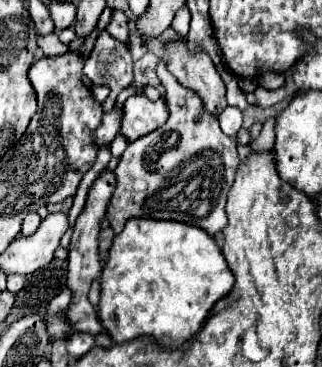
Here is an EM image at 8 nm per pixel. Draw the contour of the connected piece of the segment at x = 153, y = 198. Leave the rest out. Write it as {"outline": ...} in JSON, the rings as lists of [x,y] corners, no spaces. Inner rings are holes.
{"outline":[[[159,63],[159,79],[167,89],[169,119],[157,131],[129,143],[125,153],[119,157],[115,169],[117,183],[105,219],[111,223],[111,229],[115,233],[121,233],[125,221],[131,217],[149,217],[149,219],[163,219],[163,221],[181,221],[199,227],[207,231],[211,237],[215,237],[227,225],[227,215],[225,215],[227,193],[235,181],[235,173],[241,163],[237,153],[237,141],[223,135],[219,121],[203,109],[203,101],[197,97],[197,93],[179,85],[171,77],[171,73],[163,67],[163,63]]]}

